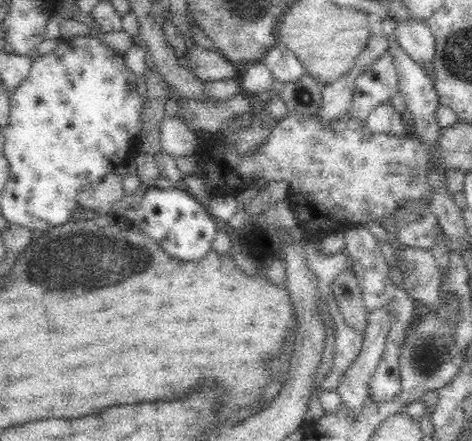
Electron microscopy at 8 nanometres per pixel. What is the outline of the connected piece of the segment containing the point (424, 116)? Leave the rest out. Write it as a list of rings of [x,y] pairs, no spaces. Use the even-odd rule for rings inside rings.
[[[368,14],[368,20],[370,20],[372,36],[382,36],[382,38],[386,40],[386,56],[390,58],[390,64],[394,66],[396,76],[398,76],[398,94],[406,100],[406,110],[410,110],[410,114],[412,114],[414,134],[420,136],[420,138],[426,140],[426,142],[436,140],[438,130],[440,130],[442,126],[436,124],[436,116],[434,116],[434,114],[436,114],[436,108],[440,106],[440,100],[438,100],[438,94],[436,94],[436,88],[434,88],[432,78],[428,76],[428,72],[426,72],[426,68],[424,68],[422,64],[414,62],[414,60],[400,48],[400,44],[396,42],[394,36],[388,36],[388,34],[384,32],[384,16],[378,18],[378,16],[374,16],[374,14]]]

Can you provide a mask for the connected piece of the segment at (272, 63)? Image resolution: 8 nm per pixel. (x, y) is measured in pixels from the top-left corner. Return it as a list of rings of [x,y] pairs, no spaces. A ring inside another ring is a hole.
[[[278,42],[278,46],[274,46],[264,60],[266,66],[270,66],[274,78],[278,82],[298,82],[302,76],[310,76],[308,68],[304,64],[300,64],[300,60],[284,46]]]

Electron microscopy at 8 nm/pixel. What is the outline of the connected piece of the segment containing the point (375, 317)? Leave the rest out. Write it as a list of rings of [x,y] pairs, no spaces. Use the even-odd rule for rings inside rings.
[[[384,302],[372,310],[368,310],[368,316],[366,316],[366,326],[362,328],[362,346],[360,346],[360,354],[356,358],[356,362],[348,368],[348,376],[342,378],[340,382],[340,396],[342,400],[356,412],[360,408],[360,404],[364,404],[364,392],[366,392],[366,382],[370,382],[370,378],[374,376],[376,368],[378,368],[378,362],[382,360],[384,356],[384,350],[386,350],[386,340],[388,340],[388,332],[392,328],[392,324],[398,320],[398,308],[392,308],[390,302]]]

